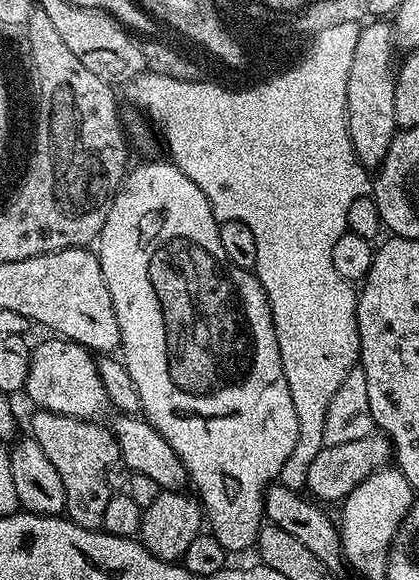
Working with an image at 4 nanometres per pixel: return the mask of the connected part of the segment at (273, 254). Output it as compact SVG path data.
M358 20L341 22L336 26L326 28L323 36L319 37L318 44L315 44L314 52L310 53L310 58L302 64L302 68L297 68L295 72L287 73L287 76L274 80L274 84L254 92L225 93L221 89L212 88L211 85L186 85L185 79L170 78L169 75L148 71L140 73L129 85L132 103L140 105L144 109L142 112L152 126L159 125L159 133L163 136L168 151L171 152L170 160L182 173L189 175L189 179L193 179L193 183L197 183L197 187L201 187L201 191L205 191L205 199L209 199L209 207L213 211L215 220L245 223L245 227L249 227L249 231L253 231L253 239L257 239L257 263L253 272L259 278L271 308L271 318L277 335L277 347L281 351L281 367L285 371L285 379L289 383L289 395L293 399L293 407L297 411L299 420L299 442L297 447L293 447L293 455L289 455L289 459L281 467L277 478L278 484L290 489L302 490L306 486L309 463L313 463L313 459L317 459L317 455L324 447L322 431L325 430L326 409L338 387L349 375L351 369L357 365L359 359L359 332L355 318L357 293L352 282L341 279L341 275L337 275L336 269L333 268L333 243L337 243L337 239L341 239L341 235L348 232L347 215L353 199L368 196L373 189L373 181L369 176L368 169L357 159L357 155L353 151L353 143L349 139L349 127L347 126L349 63L353 63L353 50L357 48L357 35L360 28Z

